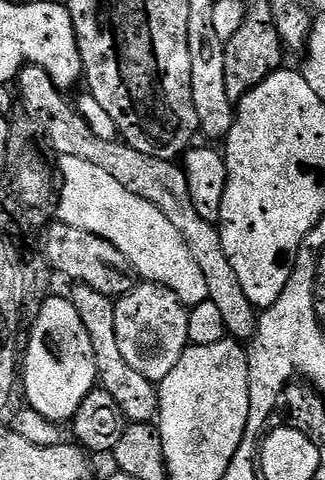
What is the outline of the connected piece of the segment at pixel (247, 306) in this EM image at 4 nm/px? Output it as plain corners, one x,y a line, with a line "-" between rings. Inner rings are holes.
27,64
19,71
17,80
19,80
17,91
22,104
24,101
28,108
26,110
42,127
48,145
60,158
78,157
98,166
133,195
153,203
163,212
165,219
169,219
169,223
173,223
173,227
181,231
193,259
197,259
197,265
205,275
207,300
217,303
221,316
225,318
228,334
236,342
250,342
257,328
257,310
253,303
249,303
249,295
245,295
241,279
237,279
237,271
233,263
229,263
229,255
225,255
218,224
206,221
194,206
184,166
175,161
144,155
122,140
102,139
101,136
94,134
88,121
80,115
78,108
72,102
70,104
64,98
66,97
64,92
58,89
44,68

